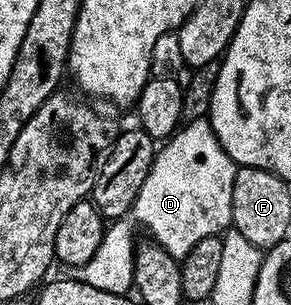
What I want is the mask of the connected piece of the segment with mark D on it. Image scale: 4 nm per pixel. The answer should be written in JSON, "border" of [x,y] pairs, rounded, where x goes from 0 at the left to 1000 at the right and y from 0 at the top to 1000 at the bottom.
{"border":[[[722,390],[639,397],[601,443],[536,495],[526,544],[498,597],[485,597],[485,636],[471,636],[447,705],[464,708],[485,744],[519,757],[515,784],[543,810],[560,813],[584,839],[625,846],[649,833],[667,800],[691,784],[756,770],[763,748],[794,748],[794,613],[811,548],[808,528],[787,518],[787,505],[759,479]]]}

